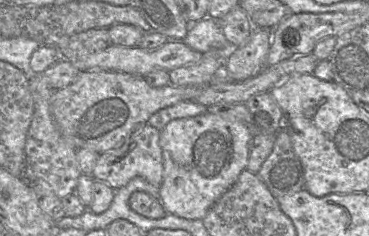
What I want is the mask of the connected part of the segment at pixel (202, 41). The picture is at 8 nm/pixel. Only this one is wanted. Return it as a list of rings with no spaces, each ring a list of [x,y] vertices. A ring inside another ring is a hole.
[[[206,17],[195,23],[190,23],[183,42],[191,49],[205,53],[213,48],[229,47],[221,28],[221,20]]]

